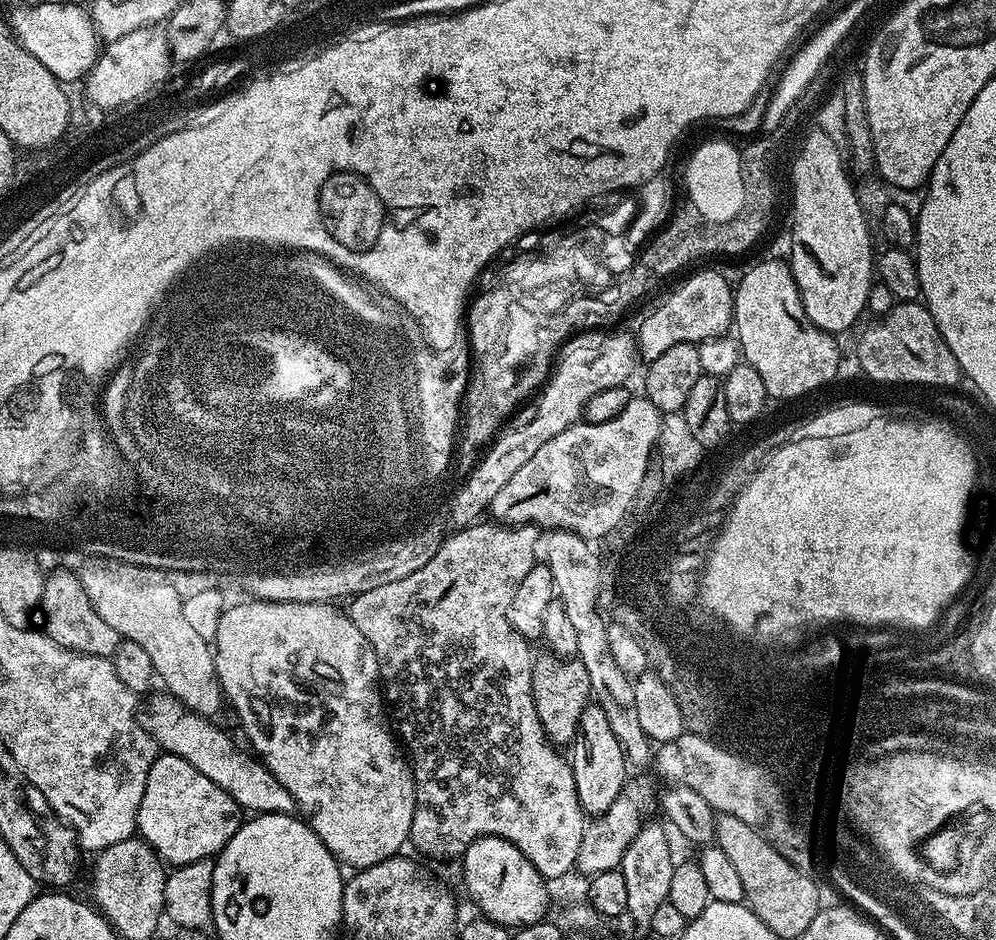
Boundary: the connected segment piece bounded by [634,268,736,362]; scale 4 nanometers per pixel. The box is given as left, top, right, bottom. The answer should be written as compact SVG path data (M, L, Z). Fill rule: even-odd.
M704 268L693 276L685 275L680 285L645 318L640 324L640 333L635 333L639 359L651 362L679 343L699 345L704 340L728 336L736 315L736 298L733 285L720 272Z

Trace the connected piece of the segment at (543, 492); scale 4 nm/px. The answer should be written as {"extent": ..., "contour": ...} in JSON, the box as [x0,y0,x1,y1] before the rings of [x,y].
{"extent":[491,398,662,542],"contour":[[[632,398],[629,399],[626,410],[622,410],[622,414],[618,414],[610,422],[581,422],[562,430],[562,434],[550,438],[546,446],[538,446],[534,458],[530,458],[530,462],[520,467],[514,478],[510,478],[510,482],[506,482],[506,486],[502,486],[498,494],[494,494],[491,519],[509,526],[534,524],[544,530],[550,528],[549,530],[570,532],[589,542],[596,542],[599,536],[604,536],[607,532],[614,531],[620,523],[625,523],[624,504],[628,504],[633,493],[637,493],[636,484],[642,483],[653,463],[656,443],[660,440],[660,419],[662,413],[653,402],[645,398]]]}

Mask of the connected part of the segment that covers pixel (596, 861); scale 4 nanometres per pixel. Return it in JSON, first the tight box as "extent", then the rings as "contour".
{"extent":[576,780,656,876],"contour":[[[646,780],[625,781],[623,790],[611,803],[610,809],[602,816],[591,819],[584,827],[582,844],[576,858],[577,871],[593,876],[602,870],[617,868],[620,865],[622,854],[626,846],[630,844],[634,836],[644,825],[642,814],[646,814],[656,808],[656,792],[653,792],[651,784]]]}

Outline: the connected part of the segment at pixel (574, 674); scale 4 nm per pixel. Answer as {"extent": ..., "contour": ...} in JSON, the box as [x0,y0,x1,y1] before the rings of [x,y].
{"extent":[531,653,593,746],"contour":[[[542,653],[533,661],[531,672],[531,693],[534,694],[534,708],[543,732],[554,746],[569,745],[579,733],[582,710],[588,707],[593,686],[590,682],[588,665],[580,659],[554,656]]]}

